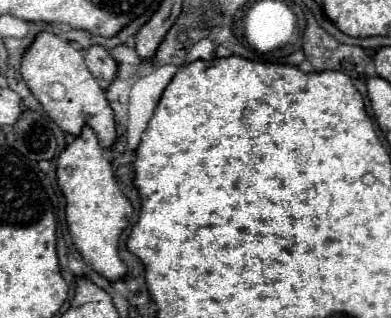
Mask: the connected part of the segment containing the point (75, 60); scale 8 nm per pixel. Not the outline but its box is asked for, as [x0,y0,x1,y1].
[22,32,116,146]

